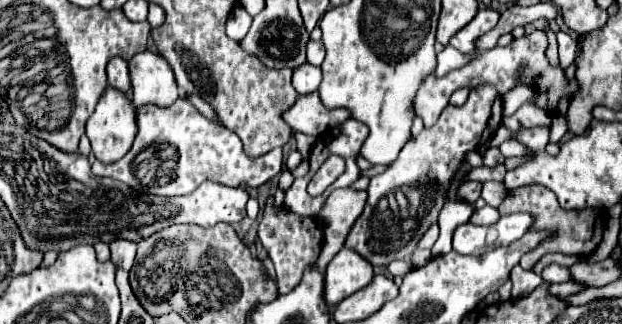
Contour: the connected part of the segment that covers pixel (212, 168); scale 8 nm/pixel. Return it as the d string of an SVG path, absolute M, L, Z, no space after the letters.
M178 98L172 106L160 108L160 106L142 106L138 108L138 136L134 140L134 146L130 148L130 152L112 162L112 164L104 164L96 160L91 165L96 176L110 176L114 180L118 180L118 172L122 174L122 182L126 182L128 186L140 186L140 182L136 182L136 174L132 174L132 166L128 166L128 162L132 162L134 152L146 150L148 146L158 146L158 144L172 144L176 146L178 152L178 162L176 162L176 178L172 182L168 182L168 186L160 186L160 190L156 190L156 194L160 196L182 196L182 194L190 194L194 192L204 180L212 180L230 188L238 188L238 186L248 186L248 188L258 188L264 182L268 182L272 176L278 175L284 164L284 156L282 148L275 148L262 156L248 156L244 154L242 146L236 146L236 134L224 126L218 126L216 122L210 122L208 118L204 118L188 100Z

